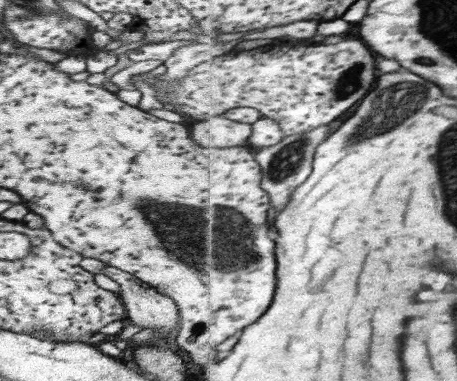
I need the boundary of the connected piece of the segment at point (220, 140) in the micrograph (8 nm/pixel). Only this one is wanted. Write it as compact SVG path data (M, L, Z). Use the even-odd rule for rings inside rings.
M224 115L207 117L188 124L195 144L203 148L231 148L247 146L253 133L252 124L237 122Z

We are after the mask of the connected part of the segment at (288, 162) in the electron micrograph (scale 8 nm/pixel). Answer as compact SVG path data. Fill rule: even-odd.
M326 124L325 127L315 128L311 132L297 133L293 136L284 137L279 144L273 144L273 146L267 146L267 148L259 148L257 160L261 160L261 166L265 168L263 188L269 192L275 209L285 210L293 191L297 191L297 187L301 187L309 178L314 169L313 161L315 161L317 147L329 138L331 126L333 127L333 124Z

